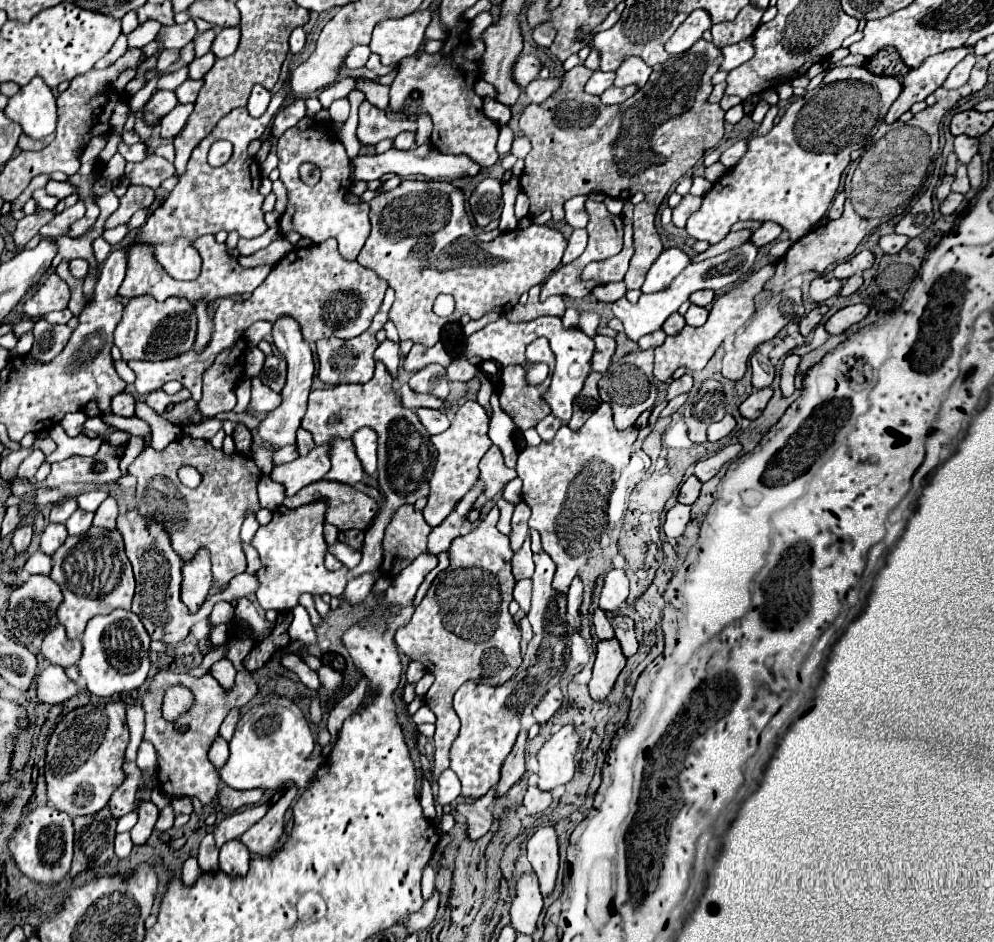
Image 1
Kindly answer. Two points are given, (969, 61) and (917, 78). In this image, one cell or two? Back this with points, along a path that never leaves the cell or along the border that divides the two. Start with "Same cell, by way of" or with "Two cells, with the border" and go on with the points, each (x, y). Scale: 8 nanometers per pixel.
Two cells, with the border (941, 91), (943, 83), (949, 77), (949, 73), (967, 55), (973, 53)

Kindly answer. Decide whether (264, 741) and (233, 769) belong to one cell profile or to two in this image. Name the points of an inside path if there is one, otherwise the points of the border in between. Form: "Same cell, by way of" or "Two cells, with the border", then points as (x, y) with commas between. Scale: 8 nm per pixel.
Same cell, by way of (250, 758)

